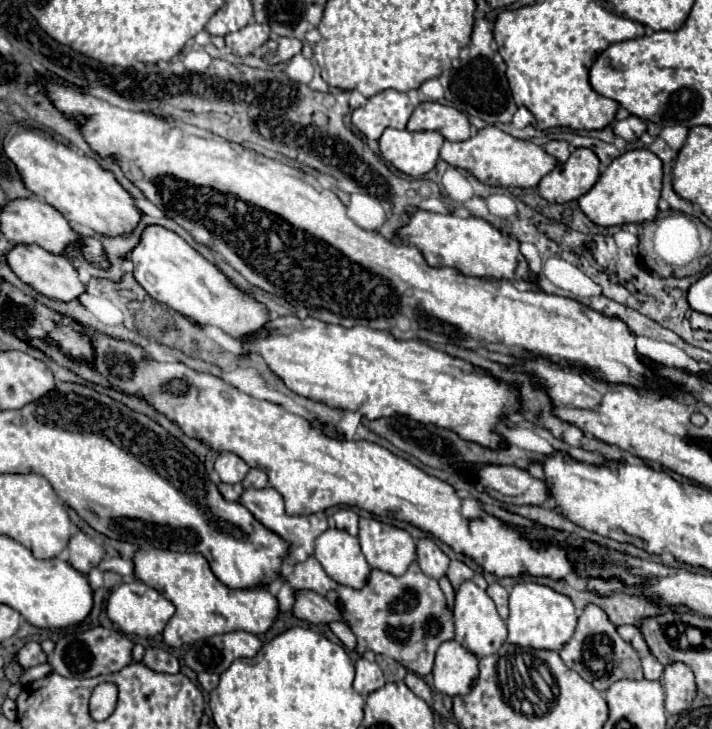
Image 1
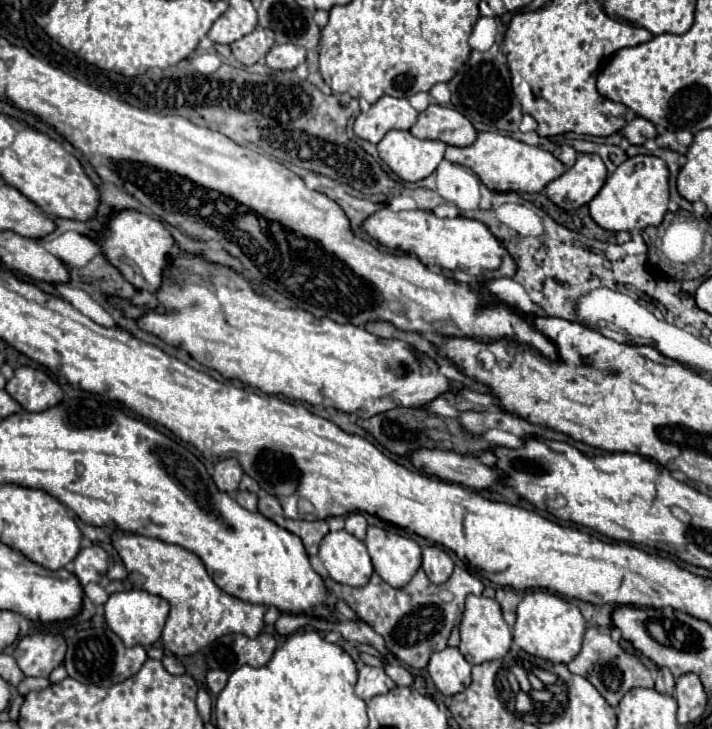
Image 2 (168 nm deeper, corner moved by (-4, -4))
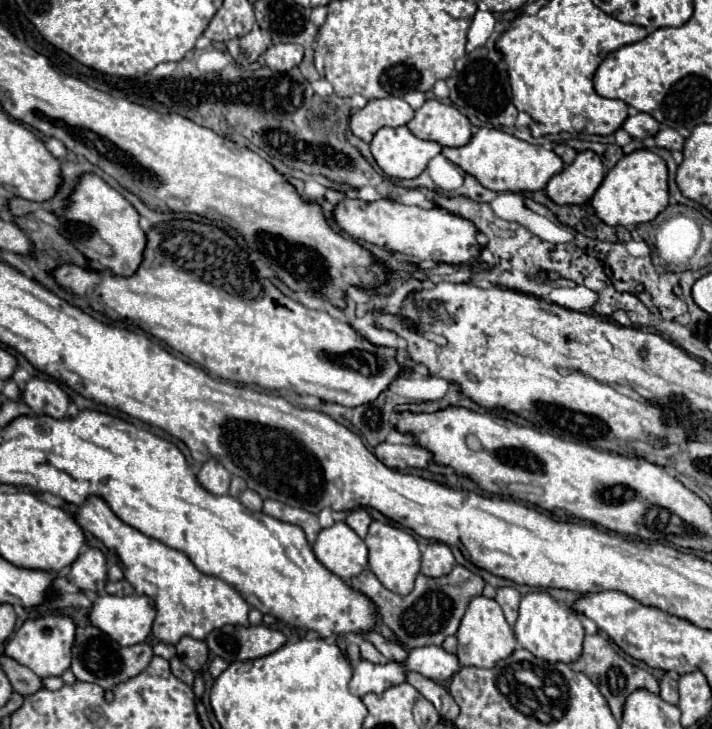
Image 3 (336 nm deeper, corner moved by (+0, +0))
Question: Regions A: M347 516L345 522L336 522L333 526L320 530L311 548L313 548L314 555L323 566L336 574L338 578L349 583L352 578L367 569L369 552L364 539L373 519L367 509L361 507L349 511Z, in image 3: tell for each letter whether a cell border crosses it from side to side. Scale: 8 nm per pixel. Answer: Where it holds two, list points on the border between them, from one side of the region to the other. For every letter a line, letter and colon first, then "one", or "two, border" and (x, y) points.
A: two, border (346, 521), (354, 531), (363, 539)

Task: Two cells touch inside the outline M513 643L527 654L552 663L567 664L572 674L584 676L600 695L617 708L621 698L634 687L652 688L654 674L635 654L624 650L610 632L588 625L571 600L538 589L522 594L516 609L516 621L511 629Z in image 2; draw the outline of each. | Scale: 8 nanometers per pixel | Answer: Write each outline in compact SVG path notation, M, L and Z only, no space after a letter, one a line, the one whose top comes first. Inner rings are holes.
M538 589L522 594L512 627L513 643L527 654L552 663L568 664L580 652L588 623L571 600Z
M588 625L580 652L567 665L572 674L584 676L600 692L606 702L615 708L631 688L654 689L655 686L653 672L646 668L635 654L624 650L619 642L613 640L610 632L601 630L598 626Z

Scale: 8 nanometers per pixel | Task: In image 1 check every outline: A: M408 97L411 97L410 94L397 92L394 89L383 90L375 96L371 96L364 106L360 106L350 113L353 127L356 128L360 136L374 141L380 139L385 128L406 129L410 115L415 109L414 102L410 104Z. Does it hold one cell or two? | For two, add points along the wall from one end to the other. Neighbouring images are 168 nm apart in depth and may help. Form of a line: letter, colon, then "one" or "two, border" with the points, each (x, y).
A: one

